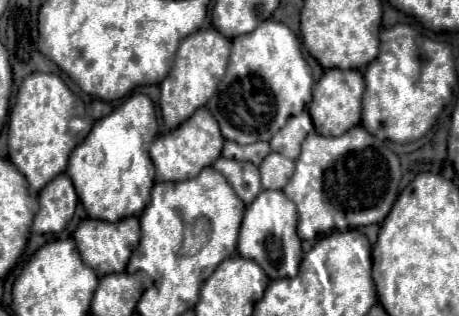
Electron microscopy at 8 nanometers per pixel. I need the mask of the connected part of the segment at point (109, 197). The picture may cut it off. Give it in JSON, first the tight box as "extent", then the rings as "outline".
{"extent":[67,93,157,221],"outline":[[[133,93],[113,113],[95,121],[85,141],[73,149],[67,175],[91,219],[119,221],[139,215],[145,209],[155,179],[155,167],[149,157],[149,145],[155,135],[157,119],[153,101],[143,93]]]}

